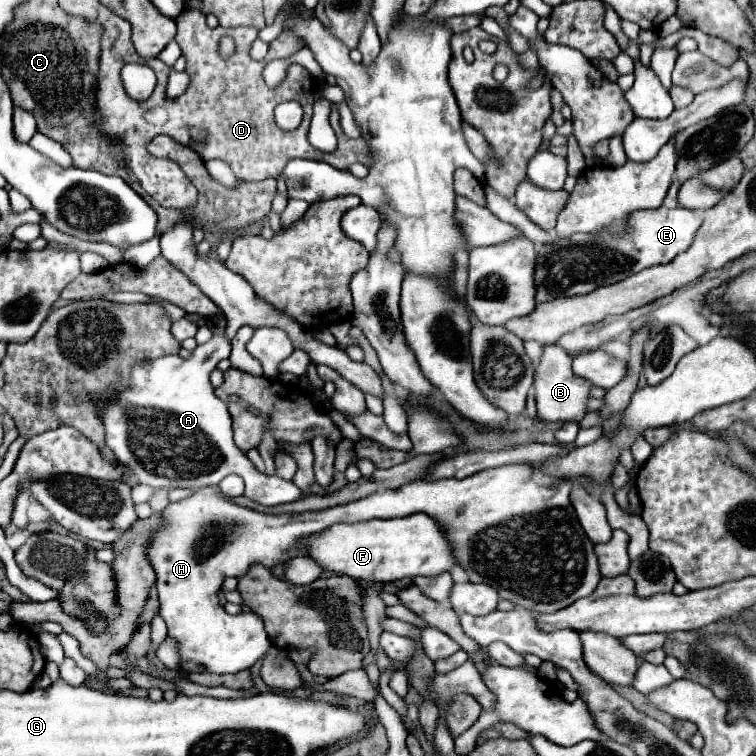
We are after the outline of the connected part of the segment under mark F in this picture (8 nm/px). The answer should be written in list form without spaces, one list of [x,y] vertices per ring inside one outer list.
[[[424,514],[358,524],[334,524],[318,534],[304,536],[300,548],[304,550],[304,556],[314,560],[324,572],[336,572],[340,576],[368,582],[392,582],[418,574],[436,576],[456,564],[442,528]]]

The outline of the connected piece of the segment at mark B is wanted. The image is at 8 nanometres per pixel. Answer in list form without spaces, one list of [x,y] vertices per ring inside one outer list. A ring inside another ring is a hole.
[[[550,344],[544,346],[542,360],[536,368],[534,376],[536,386],[536,404],[538,404],[538,416],[548,422],[580,422],[584,414],[588,412],[588,398],[592,384],[572,372],[572,358],[558,346]]]

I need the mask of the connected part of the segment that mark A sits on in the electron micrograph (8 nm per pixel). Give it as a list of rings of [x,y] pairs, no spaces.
[[[208,320],[210,330],[214,332],[212,340],[198,346],[190,358],[180,356],[162,356],[150,362],[140,362],[132,368],[132,386],[122,392],[104,408],[104,426],[106,426],[106,444],[116,454],[116,458],[128,464],[138,482],[152,488],[192,488],[200,490],[206,486],[216,486],[222,478],[238,474],[246,484],[246,496],[264,506],[278,506],[302,498],[302,490],[294,482],[286,482],[278,476],[260,474],[246,454],[232,440],[232,418],[226,410],[226,404],[214,394],[210,384],[210,374],[222,358],[230,356],[230,342],[224,336],[226,320]]]

